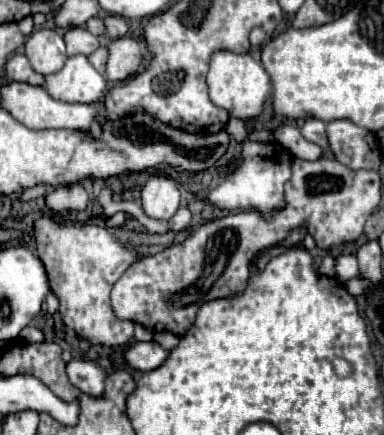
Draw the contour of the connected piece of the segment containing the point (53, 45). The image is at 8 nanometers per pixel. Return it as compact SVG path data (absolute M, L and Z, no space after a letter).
M36 29L30 33L30 37L24 43L24 53L30 59L34 71L40 75L50 75L60 71L66 57L64 39L56 29Z

